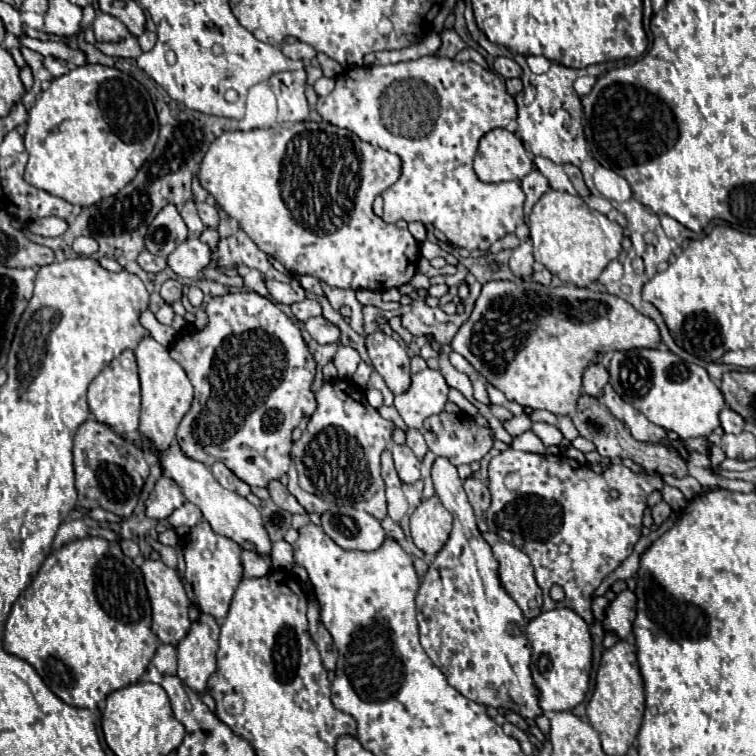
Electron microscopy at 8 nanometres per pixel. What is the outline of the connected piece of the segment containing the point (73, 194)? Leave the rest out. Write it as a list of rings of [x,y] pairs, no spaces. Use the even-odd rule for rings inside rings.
[[[101,64],[77,66],[65,76],[55,78],[29,110],[25,132],[29,162],[25,166],[25,180],[31,186],[59,196],[71,204],[91,206],[107,196],[113,196],[135,178],[139,168],[153,152],[157,132],[159,122],[153,102],[137,80],[117,68]]]

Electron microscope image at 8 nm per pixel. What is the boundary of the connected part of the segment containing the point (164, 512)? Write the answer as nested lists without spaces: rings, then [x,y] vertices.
[[[161,476],[149,496],[149,500],[145,502],[145,512],[149,518],[169,518],[169,514],[173,510],[177,510],[181,504],[185,502],[185,496],[181,492],[181,488],[175,484],[175,480]]]

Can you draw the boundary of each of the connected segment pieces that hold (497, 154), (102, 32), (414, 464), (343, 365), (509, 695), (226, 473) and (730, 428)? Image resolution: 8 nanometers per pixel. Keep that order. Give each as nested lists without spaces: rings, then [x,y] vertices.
[[[493,128],[481,138],[473,166],[483,182],[509,182],[523,180],[533,170],[533,158],[515,134]]]
[[[101,14],[93,22],[93,32],[97,42],[121,42],[129,36],[129,30],[121,20],[109,14]]]
[[[393,444],[391,446],[391,452],[393,452],[393,460],[395,460],[395,468],[397,468],[397,474],[401,478],[401,482],[417,482],[419,480],[419,466],[421,462],[415,458],[413,450],[409,446],[397,446]]]
[[[343,344],[339,346],[339,350],[335,354],[335,360],[333,360],[333,364],[339,370],[341,380],[351,380],[359,362],[361,362],[359,352],[355,348],[349,348],[349,346],[343,346]]]
[[[437,456],[431,466],[431,478],[435,494],[453,514],[453,530],[443,550],[429,564],[417,592],[421,646],[445,674],[447,682],[465,698],[477,704],[513,710],[527,720],[535,720],[543,710],[539,708],[539,690],[529,670],[531,646],[525,634],[527,620],[499,582],[499,564],[477,530],[475,514],[457,468],[447,458]]]
[[[215,462],[215,464],[211,466],[211,470],[213,470],[213,476],[217,478],[217,482],[219,482],[223,488],[233,490],[233,492],[237,492],[237,494],[241,494],[241,496],[247,496],[247,494],[251,492],[251,488],[249,488],[243,480],[239,480],[223,462]]]
[[[731,408],[721,410],[721,426],[725,433],[739,434],[743,431],[745,420]]]

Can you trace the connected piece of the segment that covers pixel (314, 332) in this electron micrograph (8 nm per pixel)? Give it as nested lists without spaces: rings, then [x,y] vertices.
[[[315,316],[309,318],[305,322],[305,330],[311,334],[311,338],[319,344],[331,344],[331,342],[339,342],[339,328],[335,324],[331,324],[329,320],[325,320],[323,316]]]

